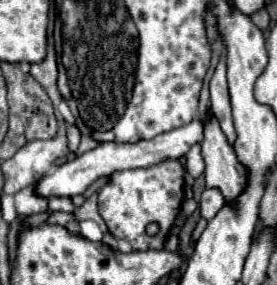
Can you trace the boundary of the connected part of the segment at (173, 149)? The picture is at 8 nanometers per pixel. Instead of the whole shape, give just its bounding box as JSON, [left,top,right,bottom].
[35,120,203,198]

